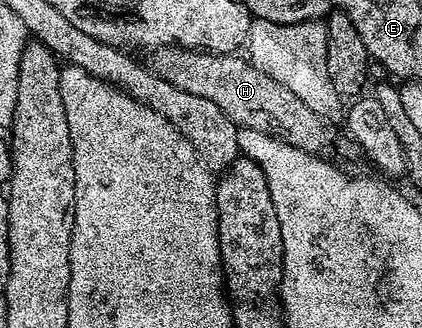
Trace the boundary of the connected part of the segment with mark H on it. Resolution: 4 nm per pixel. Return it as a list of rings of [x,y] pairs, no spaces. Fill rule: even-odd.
[[[160,46],[157,50],[153,51],[149,55],[150,60],[148,60],[148,67],[153,72],[153,74],[158,74],[164,80],[169,82],[169,84],[174,84],[176,88],[183,89],[184,92],[190,92],[195,96],[202,96],[207,100],[212,100],[212,103],[216,104],[217,107],[224,112],[225,116],[235,123],[235,125],[242,130],[251,130],[252,132],[264,132],[264,136],[272,136],[276,140],[280,140],[284,144],[292,144],[292,148],[300,148],[304,152],[308,152],[309,154],[317,154],[320,158],[325,158],[327,160],[333,159],[335,156],[334,153],[338,150],[338,130],[333,126],[330,122],[325,122],[323,115],[319,113],[317,110],[313,110],[312,108],[308,108],[308,104],[304,104],[304,100],[300,100],[300,96],[296,96],[296,92],[292,92],[292,88],[290,86],[285,86],[284,84],[280,84],[280,80],[272,80],[272,76],[268,76],[264,73],[260,68],[256,68],[251,64],[249,60],[245,57],[241,58],[241,53],[235,52],[233,54],[213,54],[211,50],[186,50],[183,46]]]

